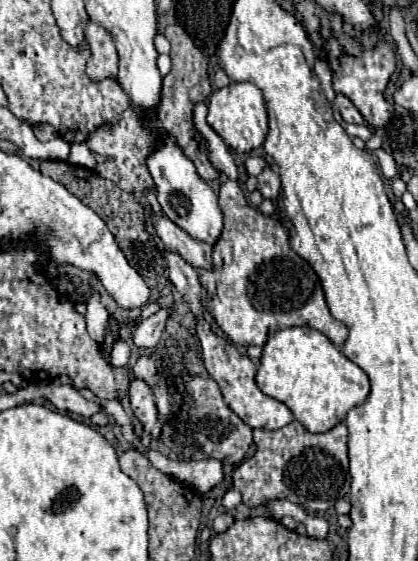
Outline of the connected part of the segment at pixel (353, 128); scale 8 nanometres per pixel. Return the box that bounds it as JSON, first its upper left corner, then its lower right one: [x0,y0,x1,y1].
[333,107,371,139]

